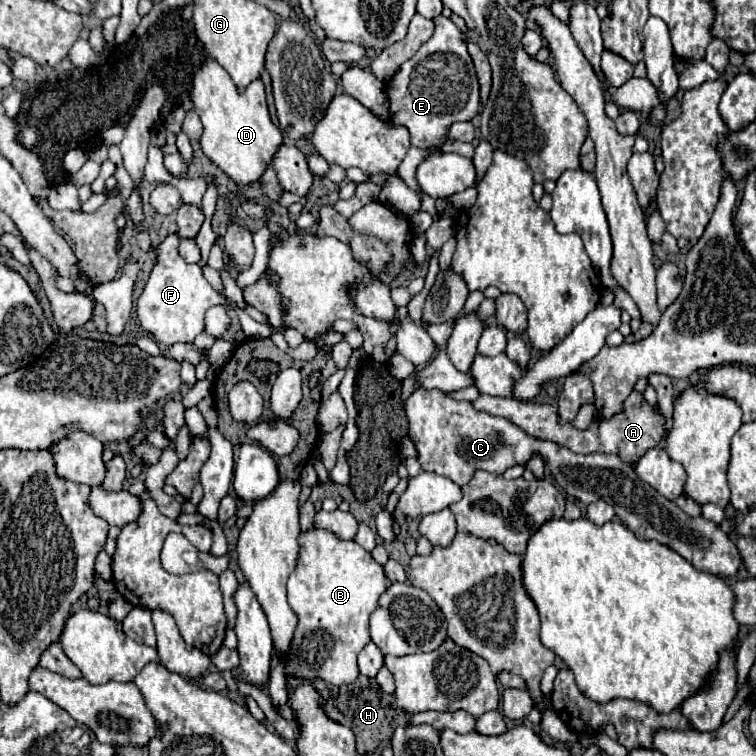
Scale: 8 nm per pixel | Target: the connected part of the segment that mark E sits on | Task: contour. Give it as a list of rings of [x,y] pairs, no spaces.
[[[436,16],[434,18],[436,30],[428,42],[422,44],[422,48],[402,64],[400,72],[386,84],[386,94],[390,102],[390,118],[396,126],[404,126],[410,132],[410,144],[416,148],[432,148],[438,142],[444,142],[444,132],[450,128],[452,122],[458,120],[472,120],[480,110],[480,96],[478,96],[478,80],[474,72],[472,58],[466,48],[466,40],[462,32],[452,24],[450,18]]]

